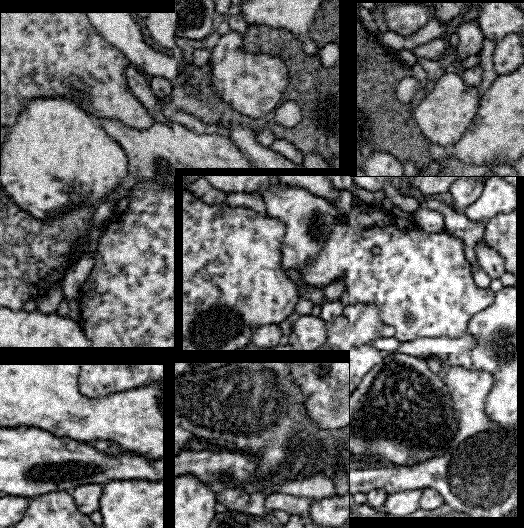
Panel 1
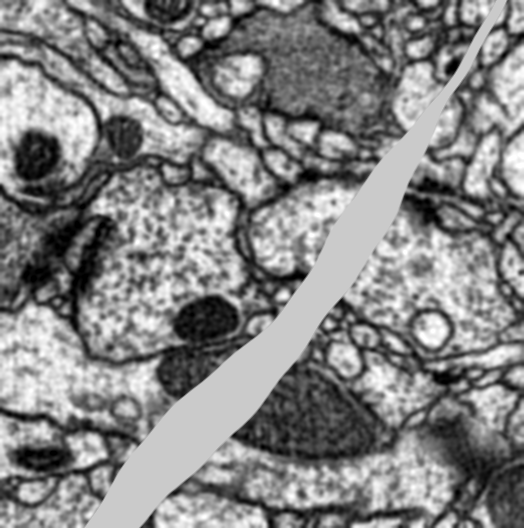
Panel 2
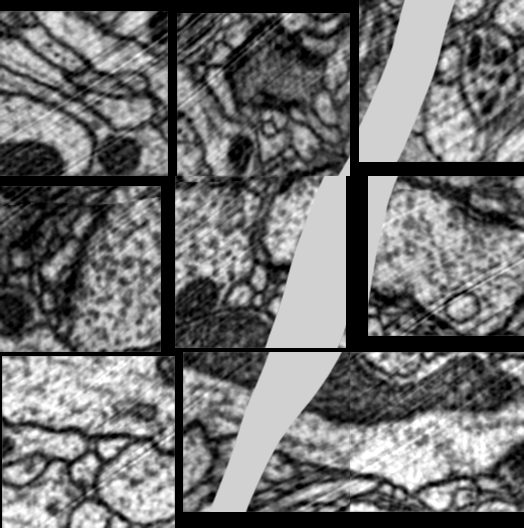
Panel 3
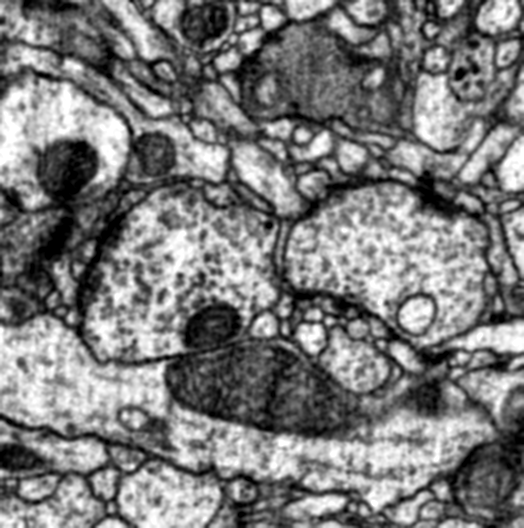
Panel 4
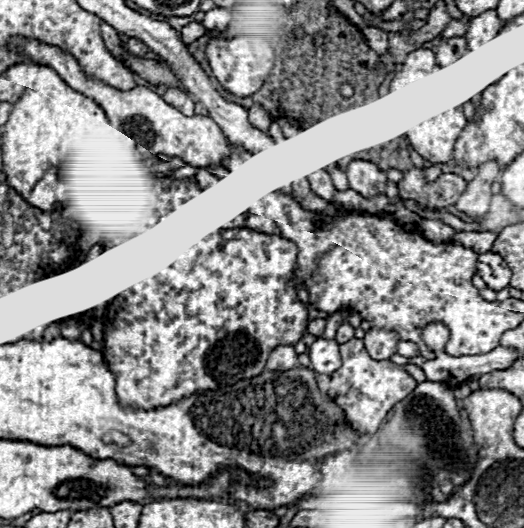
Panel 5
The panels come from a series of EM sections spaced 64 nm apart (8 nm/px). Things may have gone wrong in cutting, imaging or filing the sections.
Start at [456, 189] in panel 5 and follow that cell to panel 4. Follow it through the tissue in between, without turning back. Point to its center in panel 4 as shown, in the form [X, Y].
[426, 164]

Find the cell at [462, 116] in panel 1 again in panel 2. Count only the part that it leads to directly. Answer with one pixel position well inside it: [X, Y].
[421, 103]

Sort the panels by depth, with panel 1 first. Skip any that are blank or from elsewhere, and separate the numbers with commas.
1, 5, 2, 4, 3

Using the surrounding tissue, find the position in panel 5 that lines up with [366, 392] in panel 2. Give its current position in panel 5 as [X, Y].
[346, 386]

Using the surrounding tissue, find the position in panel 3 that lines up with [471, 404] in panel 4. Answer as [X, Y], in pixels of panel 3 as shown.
[505, 389]

